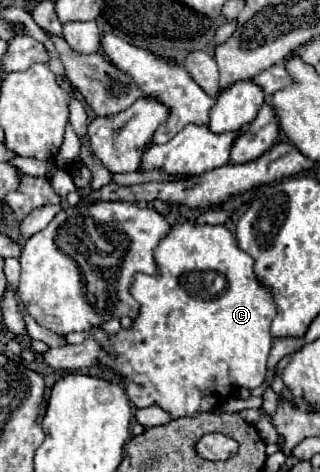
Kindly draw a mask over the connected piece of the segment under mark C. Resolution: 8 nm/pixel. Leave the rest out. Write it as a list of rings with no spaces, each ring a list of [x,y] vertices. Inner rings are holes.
[[[177,221],[171,225],[169,233],[159,241],[159,245],[155,247],[153,251],[153,259],[155,259],[155,265],[157,265],[157,273],[155,275],[143,275],[143,273],[137,273],[135,279],[133,279],[133,285],[131,285],[131,295],[135,297],[135,301],[139,301],[139,313],[137,317],[133,319],[131,327],[129,329],[119,329],[119,333],[115,335],[109,335],[109,349],[105,349],[99,341],[95,339],[85,339],[81,345],[63,345],[63,347],[49,347],[45,353],[35,353],[33,349],[23,349],[20,353],[20,358],[23,363],[29,364],[37,357],[41,357],[43,363],[51,365],[53,369],[67,369],[67,371],[75,371],[75,369],[85,369],[85,367],[91,367],[95,363],[101,363],[105,365],[107,369],[115,371],[121,375],[123,379],[123,385],[125,385],[125,393],[129,397],[129,401],[137,407],[137,409],[143,409],[143,407],[161,407],[163,411],[167,411],[173,419],[179,419],[179,417],[193,417],[197,413],[209,413],[213,411],[215,407],[223,405],[229,397],[233,397],[241,387],[245,389],[255,389],[263,383],[265,375],[267,375],[267,355],[269,355],[269,349],[271,349],[271,321],[275,319],[275,305],[273,305],[273,299],[271,299],[271,293],[267,287],[261,287],[261,283],[255,279],[253,275],[253,259],[241,251],[237,247],[237,241],[235,237],[223,227],[223,225],[195,225],[191,221]]]

